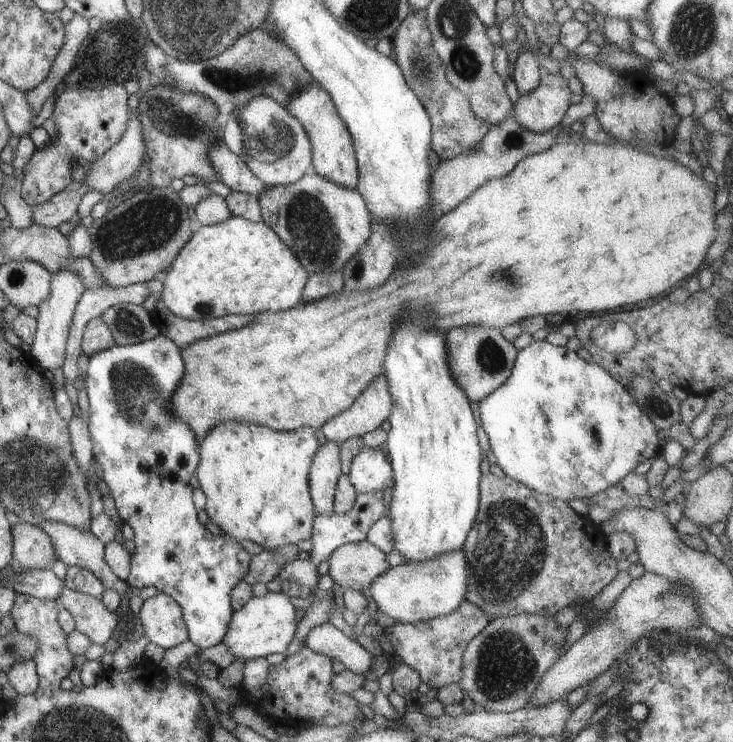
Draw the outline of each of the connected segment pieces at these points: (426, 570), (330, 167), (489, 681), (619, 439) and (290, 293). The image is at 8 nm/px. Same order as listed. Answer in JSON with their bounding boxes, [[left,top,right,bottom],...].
[[370,548,468,624],[285,82,359,188],[460,614,568,713],[479,339,663,501],[162,216,309,320]]

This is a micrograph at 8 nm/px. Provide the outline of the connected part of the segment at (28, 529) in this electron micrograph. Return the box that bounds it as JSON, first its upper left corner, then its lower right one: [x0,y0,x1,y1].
[12,523,58,570]

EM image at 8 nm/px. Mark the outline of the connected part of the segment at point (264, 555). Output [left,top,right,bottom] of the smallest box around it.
[243,543,299,585]

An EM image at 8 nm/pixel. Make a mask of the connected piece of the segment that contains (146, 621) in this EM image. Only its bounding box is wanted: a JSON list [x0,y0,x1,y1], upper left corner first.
[135,592,189,649]

